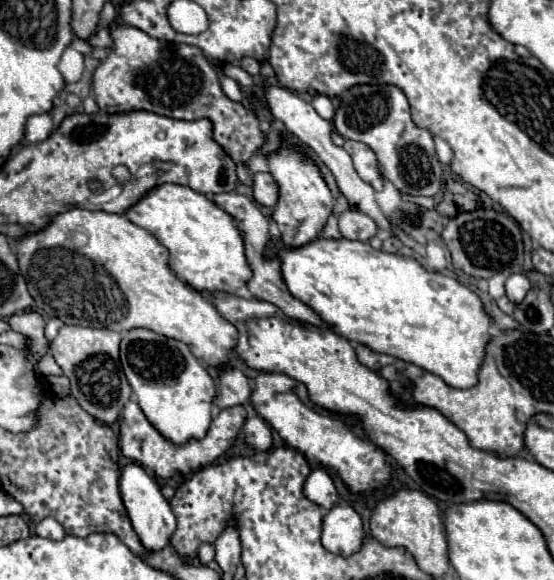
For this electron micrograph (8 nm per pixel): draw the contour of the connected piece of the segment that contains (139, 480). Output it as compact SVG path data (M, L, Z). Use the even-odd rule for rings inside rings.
M130 462L120 472L120 496L122 496L126 512L132 520L132 526L134 526L136 534L140 536L144 548L154 550L154 552L162 550L168 544L170 536L174 534L176 518L174 518L174 512L172 512L168 500L162 496L160 486L156 484L156 480L150 478L140 464Z

